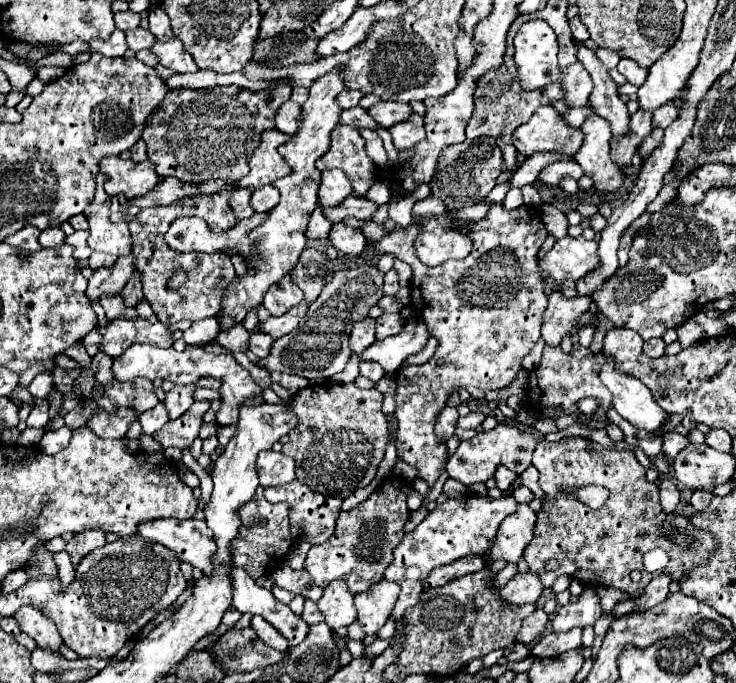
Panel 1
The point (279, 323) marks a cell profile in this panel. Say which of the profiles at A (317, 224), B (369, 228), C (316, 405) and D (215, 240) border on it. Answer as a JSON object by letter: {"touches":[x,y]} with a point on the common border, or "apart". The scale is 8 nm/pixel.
{"A":"apart","B":"apart","C":"apart","D":"apart"}

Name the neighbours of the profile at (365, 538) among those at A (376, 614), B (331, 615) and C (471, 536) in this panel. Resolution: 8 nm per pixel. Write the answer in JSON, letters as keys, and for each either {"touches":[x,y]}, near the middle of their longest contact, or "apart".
{"A":{"touches":[370,587]},"B":{"touches":[343,581]},"C":{"touches":[392,556]}}

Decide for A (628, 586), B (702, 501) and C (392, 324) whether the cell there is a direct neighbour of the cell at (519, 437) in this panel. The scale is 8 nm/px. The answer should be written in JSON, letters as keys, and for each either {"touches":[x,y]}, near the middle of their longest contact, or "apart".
{"A":{"touches":[533,453]},"B":"apart","C":"apart"}

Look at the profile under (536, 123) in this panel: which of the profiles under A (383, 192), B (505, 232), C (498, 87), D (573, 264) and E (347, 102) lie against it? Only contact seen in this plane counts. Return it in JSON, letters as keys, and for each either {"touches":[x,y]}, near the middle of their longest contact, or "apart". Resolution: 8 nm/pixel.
{"A":"apart","B":"apart","C":{"touches":[524,123]},"D":"apart","E":"apart"}

